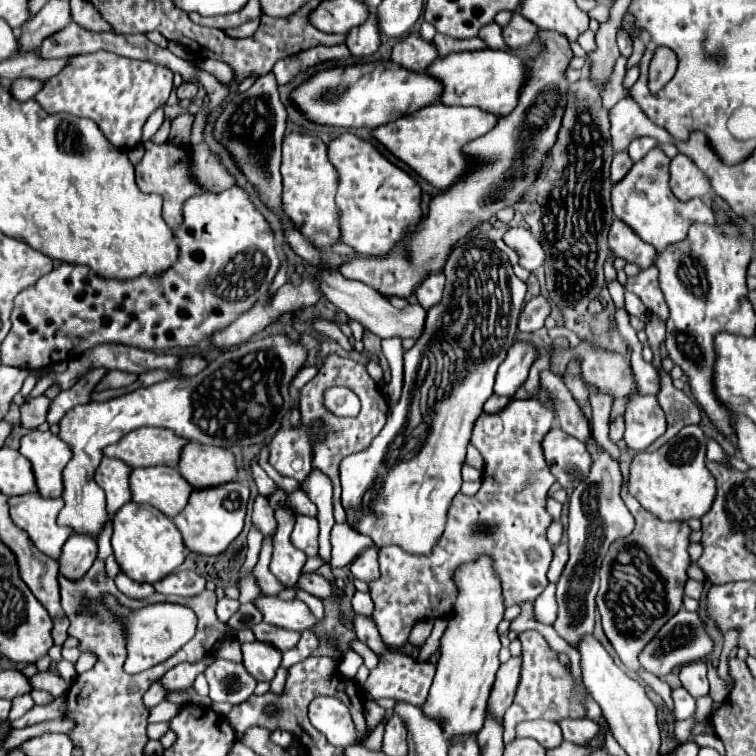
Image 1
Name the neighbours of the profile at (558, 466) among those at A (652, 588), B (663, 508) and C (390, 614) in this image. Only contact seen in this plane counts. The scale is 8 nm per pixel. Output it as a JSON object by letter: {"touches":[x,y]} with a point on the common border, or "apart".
{"A":"apart","B":"apart","C":{"touches":[544,456]}}

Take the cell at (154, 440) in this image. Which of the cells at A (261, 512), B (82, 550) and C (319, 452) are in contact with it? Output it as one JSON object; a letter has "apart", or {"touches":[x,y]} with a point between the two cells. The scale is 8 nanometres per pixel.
{"A":"apart","B":"apart","C":"apart"}

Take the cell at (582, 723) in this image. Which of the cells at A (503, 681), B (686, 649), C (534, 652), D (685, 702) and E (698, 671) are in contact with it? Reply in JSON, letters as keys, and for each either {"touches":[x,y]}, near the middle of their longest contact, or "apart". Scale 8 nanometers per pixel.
{"A":"apart","B":"apart","C":{"touches":[570,716]},"D":"apart","E":"apart"}

